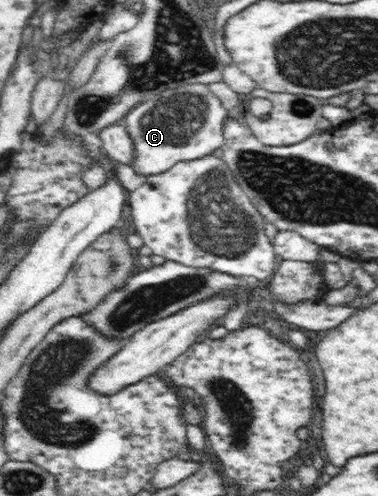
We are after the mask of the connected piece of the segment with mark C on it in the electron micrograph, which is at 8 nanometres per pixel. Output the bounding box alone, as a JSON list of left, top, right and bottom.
[123,82,227,175]

